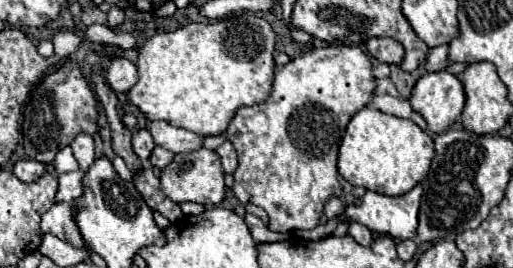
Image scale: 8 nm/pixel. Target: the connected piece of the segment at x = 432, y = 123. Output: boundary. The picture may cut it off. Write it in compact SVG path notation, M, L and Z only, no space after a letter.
M449 72L423 74L409 98L431 132L447 132L461 116L465 106L465 90L461 80Z

